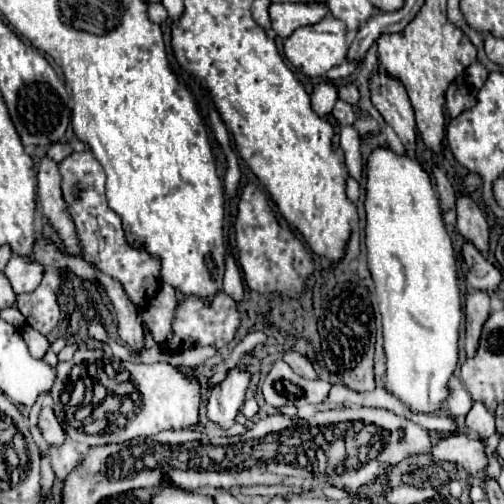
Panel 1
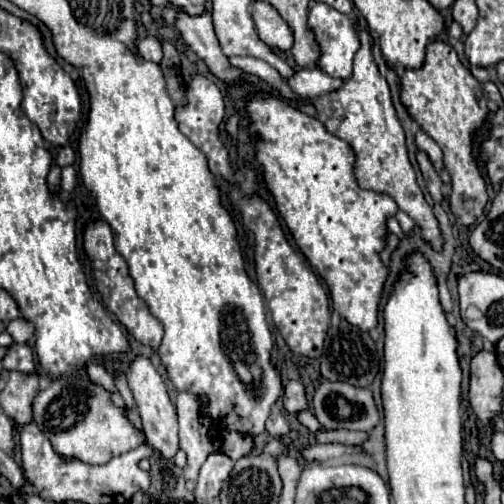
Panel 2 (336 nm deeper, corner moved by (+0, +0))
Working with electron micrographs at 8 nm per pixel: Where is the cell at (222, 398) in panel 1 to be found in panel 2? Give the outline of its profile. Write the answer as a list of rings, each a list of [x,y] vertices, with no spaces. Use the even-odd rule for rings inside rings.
[[[212,453],[204,467],[200,469],[200,477],[194,489],[196,501],[214,501],[218,499],[218,493],[222,489],[222,483],[228,479],[230,471],[234,467],[234,461],[224,453]]]

